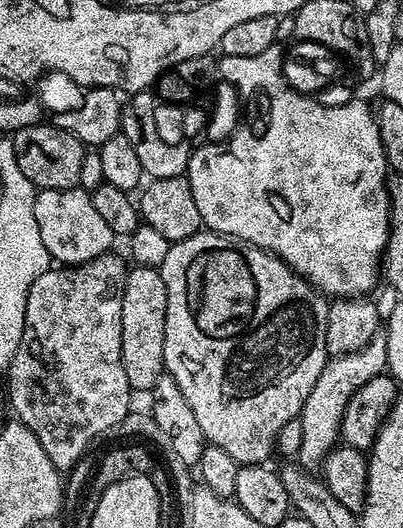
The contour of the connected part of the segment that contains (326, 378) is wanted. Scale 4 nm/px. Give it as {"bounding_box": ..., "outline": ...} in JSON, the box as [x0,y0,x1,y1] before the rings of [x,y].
{"bounding_box":[297,334,387,470],"outline":[[[376,334],[368,344],[361,346],[361,350],[328,359],[321,370],[321,378],[317,378],[313,390],[309,390],[309,398],[305,398],[305,406],[297,417],[305,430],[297,457],[299,467],[315,470],[322,465],[324,456],[329,455],[340,443],[339,431],[349,398],[353,398],[353,394],[357,394],[357,390],[361,390],[369,378],[377,378],[387,371],[386,335],[383,334]]]}

